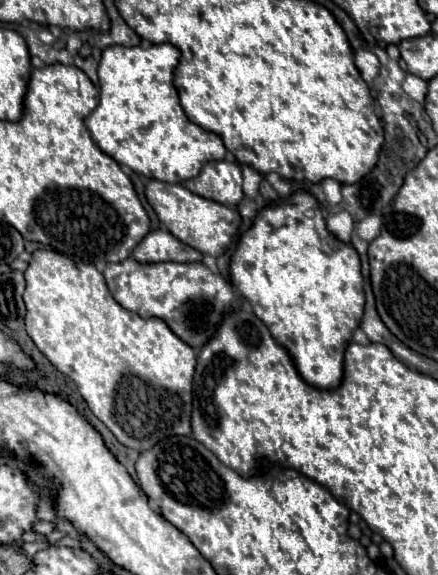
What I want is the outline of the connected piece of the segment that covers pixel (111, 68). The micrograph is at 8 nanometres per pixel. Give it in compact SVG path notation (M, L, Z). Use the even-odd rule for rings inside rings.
M150 44L150 46L110 46L102 52L102 60L98 65L99 94L98 106L86 116L84 124L92 134L92 140L104 150L108 156L112 156L118 164L128 166L130 170L170 182L170 184L182 184L194 176L198 176L200 168L210 160L224 160L226 146L222 138L214 132L204 130L202 126L188 120L184 114L178 92L172 84L172 70L178 64L180 52L172 44Z

